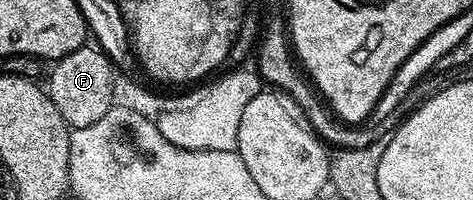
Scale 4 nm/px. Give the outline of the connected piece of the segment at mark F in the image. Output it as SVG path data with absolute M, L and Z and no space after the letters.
M81 47L70 55L59 58L48 77L47 96L52 98L54 107L62 115L62 119L72 129L90 127L90 123L98 123L114 108L112 92L117 74L111 59L99 47Z

